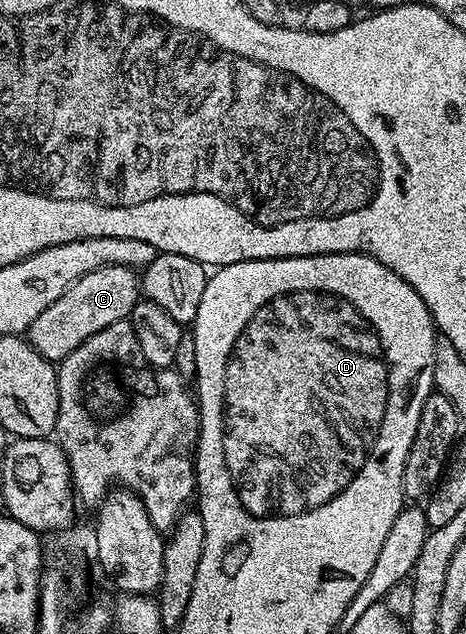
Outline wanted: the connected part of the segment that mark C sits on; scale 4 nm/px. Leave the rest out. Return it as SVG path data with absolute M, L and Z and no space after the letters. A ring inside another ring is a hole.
M103 266L79 278L61 298L46 308L46 312L41 312L38 320L27 328L27 340L38 353L59 364L74 352L74 348L90 340L90 336L102 332L102 328L125 321L141 298L142 278L133 267Z

